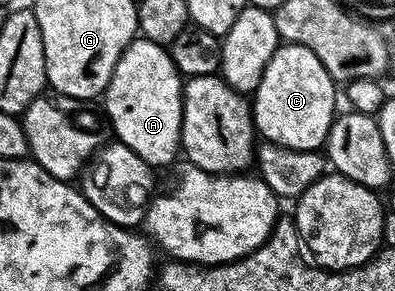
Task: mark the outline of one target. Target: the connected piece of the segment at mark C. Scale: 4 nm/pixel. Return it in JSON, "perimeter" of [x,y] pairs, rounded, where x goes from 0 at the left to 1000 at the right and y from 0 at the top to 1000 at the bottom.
{"perimeter":[[[716,148],[689,186],[653,302],[638,323],[651,464],[666,485],[739,515],[808,519],[835,467],[835,436],[851,409],[846,302],[851,278],[790,172],[757,151]]]}

